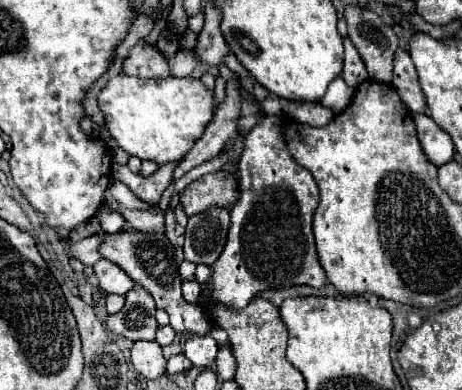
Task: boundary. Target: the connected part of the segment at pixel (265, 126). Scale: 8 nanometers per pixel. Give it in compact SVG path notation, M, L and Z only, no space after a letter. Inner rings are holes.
M265 116L263 122L255 124L245 136L245 148L239 160L239 200L231 206L231 228L227 244L213 264L211 278L201 284L205 300L217 300L233 310L243 310L257 292L285 288L291 284L307 284L321 288L327 276L317 260L315 240L311 232L311 218L319 202L319 188L309 170L301 168L289 154L283 142L281 118Z

